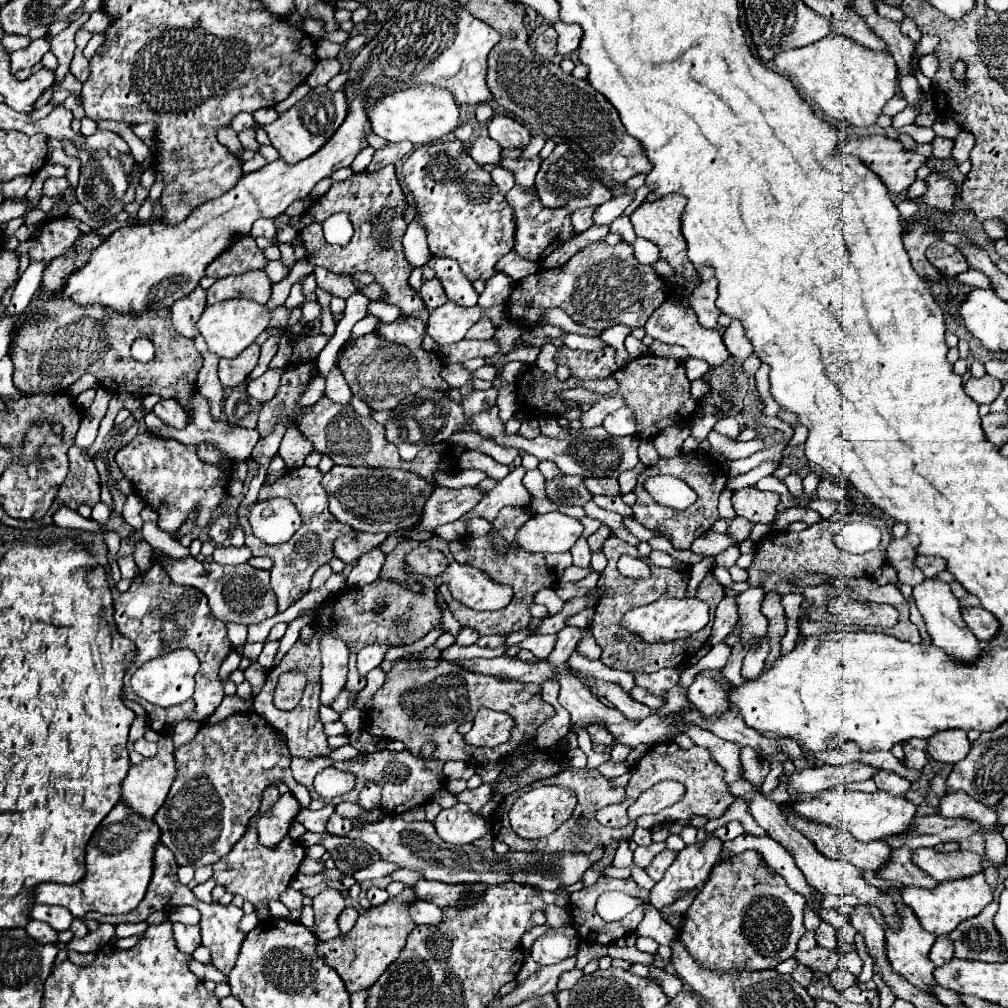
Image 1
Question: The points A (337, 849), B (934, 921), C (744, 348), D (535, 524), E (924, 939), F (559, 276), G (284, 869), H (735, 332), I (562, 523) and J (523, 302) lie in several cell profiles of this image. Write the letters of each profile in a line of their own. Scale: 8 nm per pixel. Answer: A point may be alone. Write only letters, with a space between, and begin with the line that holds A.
A
B
C H
D I
E
F J
G

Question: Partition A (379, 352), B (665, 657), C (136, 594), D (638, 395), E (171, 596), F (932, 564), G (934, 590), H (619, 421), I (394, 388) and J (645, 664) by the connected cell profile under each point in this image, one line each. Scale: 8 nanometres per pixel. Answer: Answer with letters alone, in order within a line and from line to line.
A I
B J
C E
D
F
G
H

